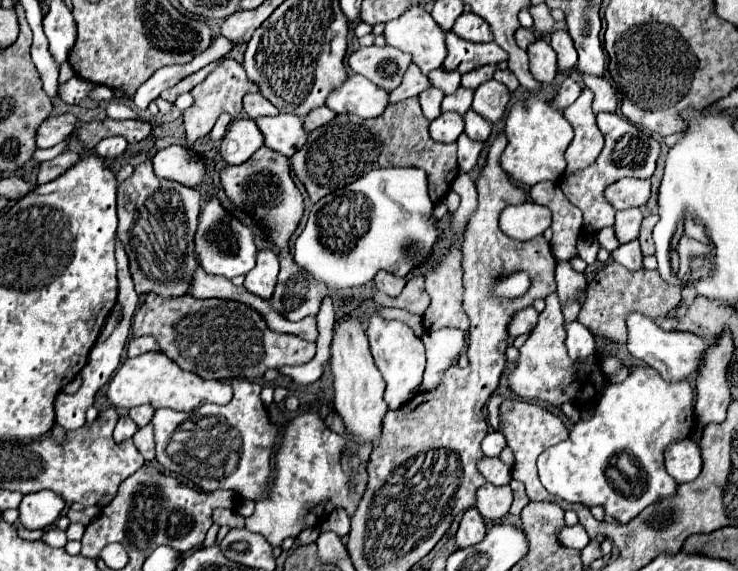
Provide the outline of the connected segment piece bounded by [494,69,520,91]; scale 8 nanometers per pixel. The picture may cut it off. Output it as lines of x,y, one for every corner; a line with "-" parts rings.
498,69
498,71
494,73
494,79
496,79
496,81
500,81
500,83
504,83
510,91
516,91
516,89
518,89
518,85
520,85
520,83
518,83
518,79
516,79
516,77
512,75
512,71
508,71
508,69
506,69
506,71
500,71
500,69

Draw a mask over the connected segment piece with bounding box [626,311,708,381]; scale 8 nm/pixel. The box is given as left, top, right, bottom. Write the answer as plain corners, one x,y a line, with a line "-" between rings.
630,313
626,317
626,329
628,329
628,351
634,359
640,359
644,365
656,369
666,381
680,381
686,379
688,375
698,371
698,363
700,363
700,355
704,349
708,349
708,345
692,335
692,333
684,333
684,331
664,331
656,321
652,321
650,317
642,315
642,313

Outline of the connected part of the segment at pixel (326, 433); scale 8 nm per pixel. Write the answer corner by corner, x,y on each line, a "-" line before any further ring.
318,411
296,413
282,431
282,441
274,459
274,483
262,501
256,503
256,511
246,519
246,529
266,535
272,547
280,547
286,537
296,537
308,527
316,527
326,519
326,503
334,503
334,509
344,509
348,517
354,515
366,485
366,467
360,475
344,475
340,467
340,455
344,451
344,439
326,427

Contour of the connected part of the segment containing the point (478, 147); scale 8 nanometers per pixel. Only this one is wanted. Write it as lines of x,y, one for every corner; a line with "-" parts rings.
462,133
458,137
456,145
458,145
458,167
460,167
460,171
468,173
476,165
476,159
478,159
478,155
482,151
482,143
472,141
472,139
468,139
466,133

